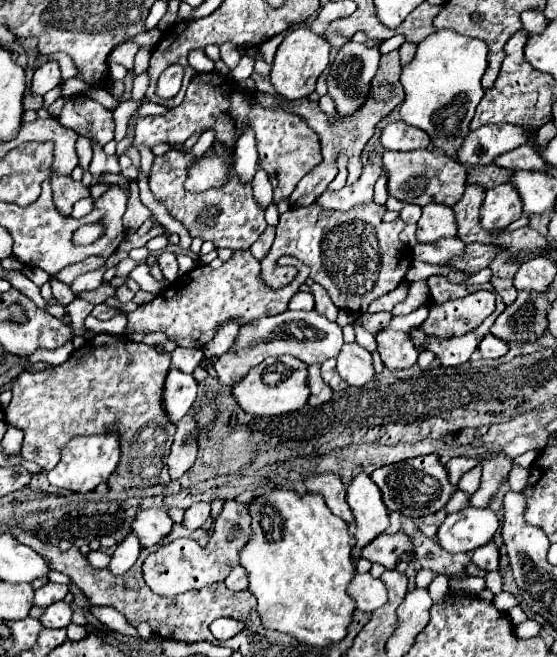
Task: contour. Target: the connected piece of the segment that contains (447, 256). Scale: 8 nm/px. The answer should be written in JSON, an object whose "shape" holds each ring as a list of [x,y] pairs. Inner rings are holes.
{"shape":[[[444,237],[436,243],[416,243],[414,257],[432,265],[446,265],[452,257],[464,251],[464,243],[458,237]]]}

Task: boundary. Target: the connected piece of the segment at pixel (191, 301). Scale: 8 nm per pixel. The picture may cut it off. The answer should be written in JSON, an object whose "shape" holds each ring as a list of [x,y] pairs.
{"shape":[[[234,251],[234,255],[220,269],[200,265],[184,277],[176,279],[178,283],[172,283],[150,303],[144,303],[136,311],[128,313],[128,335],[132,331],[160,331],[178,347],[204,347],[214,337],[216,329],[230,319],[236,319],[240,325],[244,325],[244,321],[252,321],[252,317],[282,313],[288,307],[292,295],[310,275],[310,269],[302,261],[296,261],[292,257],[290,265],[298,269],[298,275],[282,289],[272,289],[270,285],[262,283],[260,261],[256,261],[250,251]]]}

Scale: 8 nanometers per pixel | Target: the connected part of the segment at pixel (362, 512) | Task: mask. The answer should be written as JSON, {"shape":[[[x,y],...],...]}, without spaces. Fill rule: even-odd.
{"shape":[[[360,473],[346,497],[350,511],[354,515],[354,537],[356,537],[356,553],[354,559],[360,557],[360,549],[372,543],[378,535],[382,535],[388,527],[388,511],[380,501],[380,491],[372,485],[372,479],[366,473]]]}

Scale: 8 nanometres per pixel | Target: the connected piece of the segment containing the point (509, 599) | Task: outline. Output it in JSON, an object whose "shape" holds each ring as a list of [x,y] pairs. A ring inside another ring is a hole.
{"shape":[[[498,593],[498,595],[494,597],[494,605],[496,605],[496,609],[502,611],[502,613],[508,613],[516,603],[518,603],[518,601],[516,601],[514,595],[510,595],[510,593]]]}

